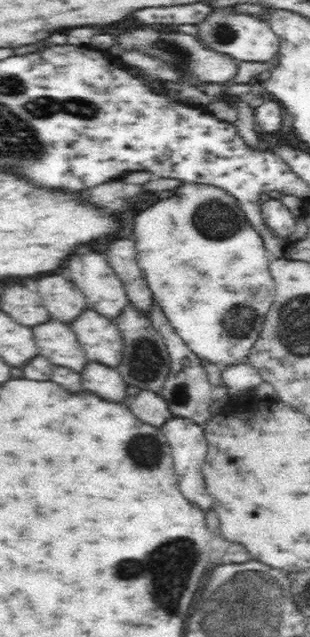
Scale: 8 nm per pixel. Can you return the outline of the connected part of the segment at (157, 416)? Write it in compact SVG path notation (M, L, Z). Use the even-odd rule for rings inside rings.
M140 390L127 407L137 421L154 429L161 430L173 418L163 397L149 390Z

